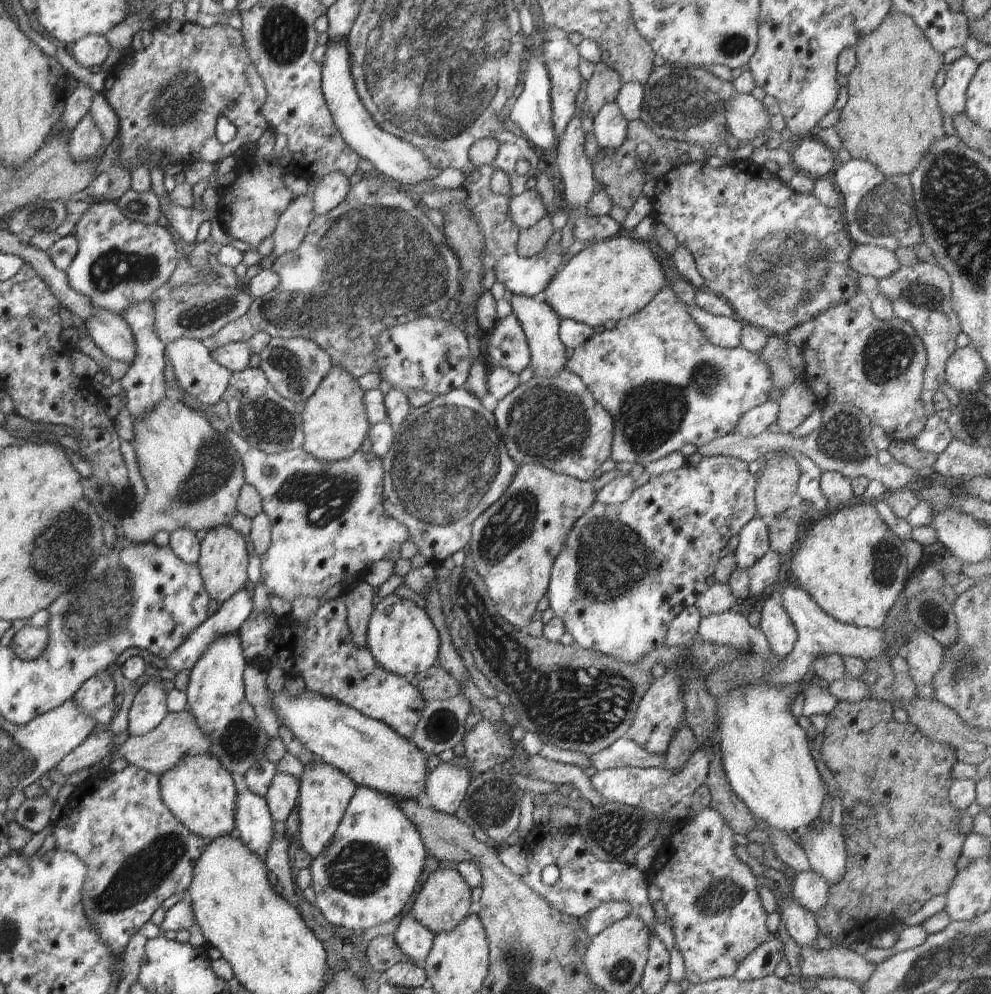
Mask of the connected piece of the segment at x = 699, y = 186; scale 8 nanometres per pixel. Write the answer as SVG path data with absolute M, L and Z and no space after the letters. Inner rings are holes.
M750 159L734 160L729 164L722 165L722 168L712 168L706 162L680 163L669 170L660 180L657 180L651 205L651 217L654 222L670 229L670 232L673 232L677 238L678 244L692 253L696 268L704 278L704 288L720 295L726 302L729 302L742 324L750 323L770 335L786 338L786 335L795 326L814 320L820 313L842 301L849 301L860 290L858 287L858 277L860 275L852 268L849 261L854 242L849 237L841 207L828 208L824 206L813 195L813 191L794 192L785 182L781 181L778 174L771 173L765 166L757 165Z

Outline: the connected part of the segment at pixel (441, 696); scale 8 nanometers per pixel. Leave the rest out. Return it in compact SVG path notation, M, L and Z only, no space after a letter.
M439 664L430 667L425 678L415 687L427 703L443 701L462 694L459 682Z

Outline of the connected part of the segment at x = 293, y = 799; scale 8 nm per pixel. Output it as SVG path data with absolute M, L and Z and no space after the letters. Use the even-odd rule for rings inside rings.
M277 770L264 796L276 822L286 822L292 808L297 804L298 795L299 780L291 774Z

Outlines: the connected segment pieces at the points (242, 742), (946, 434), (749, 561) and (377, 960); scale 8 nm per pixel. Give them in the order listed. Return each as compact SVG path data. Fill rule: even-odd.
M220 635L208 645L191 668L186 692L189 711L209 736L210 754L230 774L244 775L250 767L264 759L269 739L245 695L243 672L246 666L239 635Z
M950 409L936 411L928 416L923 431L917 436L911 447L925 453L942 454L946 447L953 441L953 434L947 425L948 417L951 415Z
M756 516L744 525L739 536L735 561L738 567L749 569L769 551L769 530L762 518Z
M393 935L373 938L367 946L367 960L380 977L396 963L416 963L414 958L402 952Z

